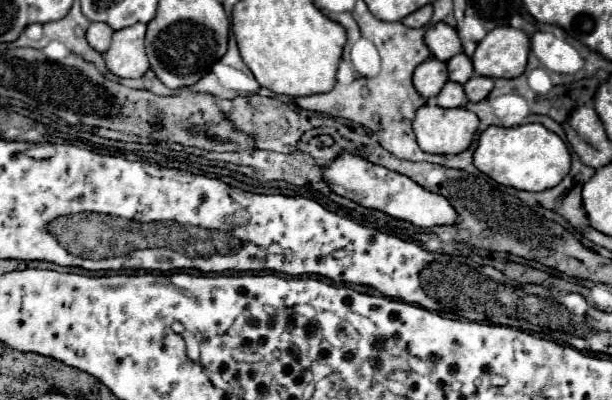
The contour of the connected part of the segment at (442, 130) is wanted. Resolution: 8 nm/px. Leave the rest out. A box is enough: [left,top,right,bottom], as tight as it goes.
[413,105,479,155]

